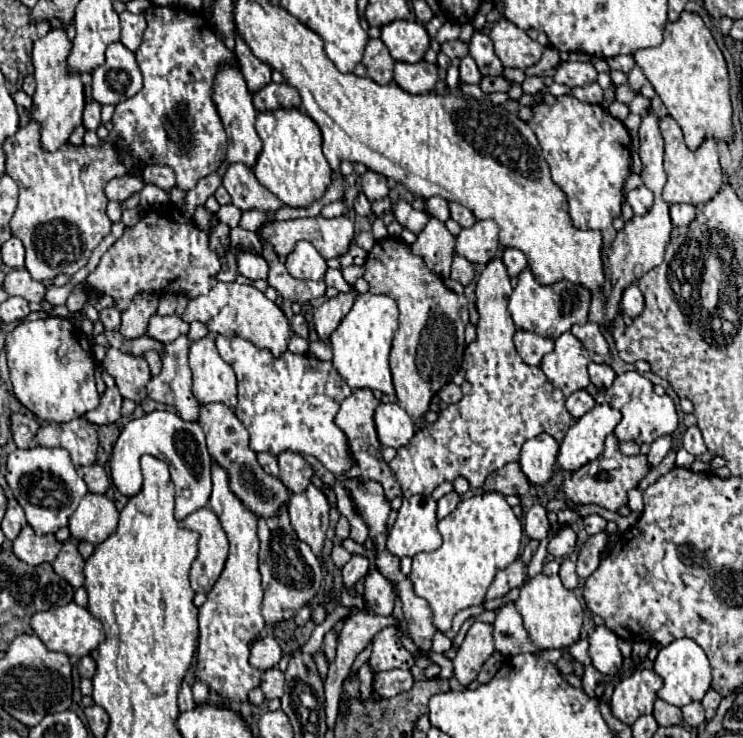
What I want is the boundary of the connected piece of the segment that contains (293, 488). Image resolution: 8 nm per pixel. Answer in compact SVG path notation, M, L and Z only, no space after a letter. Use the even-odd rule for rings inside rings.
M283 451L277 455L279 459L279 479L281 483L291 491L291 493L301 493L307 489L311 483L313 469L311 465L303 459L303 455L293 453L293 451Z

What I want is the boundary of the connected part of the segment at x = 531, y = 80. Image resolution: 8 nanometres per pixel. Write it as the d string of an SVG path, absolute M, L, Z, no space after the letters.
M525 77L525 81L523 81L523 91L525 93L531 93L531 95L535 95L537 91L541 91L545 87L545 83L543 83L543 77Z

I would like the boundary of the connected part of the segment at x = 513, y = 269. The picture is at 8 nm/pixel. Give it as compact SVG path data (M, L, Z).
M505 249L503 251L503 263L505 263L507 273L511 277L517 277L527 267L527 259L519 249Z

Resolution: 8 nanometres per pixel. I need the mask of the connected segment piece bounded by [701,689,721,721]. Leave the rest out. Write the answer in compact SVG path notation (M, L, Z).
M709 689L707 691L707 695L703 697L703 707L705 707L705 713L707 713L707 721L711 721L713 717L715 717L715 711L717 711L717 707L719 707L719 701L721 701L721 695L717 693L717 691L713 691L713 689Z

